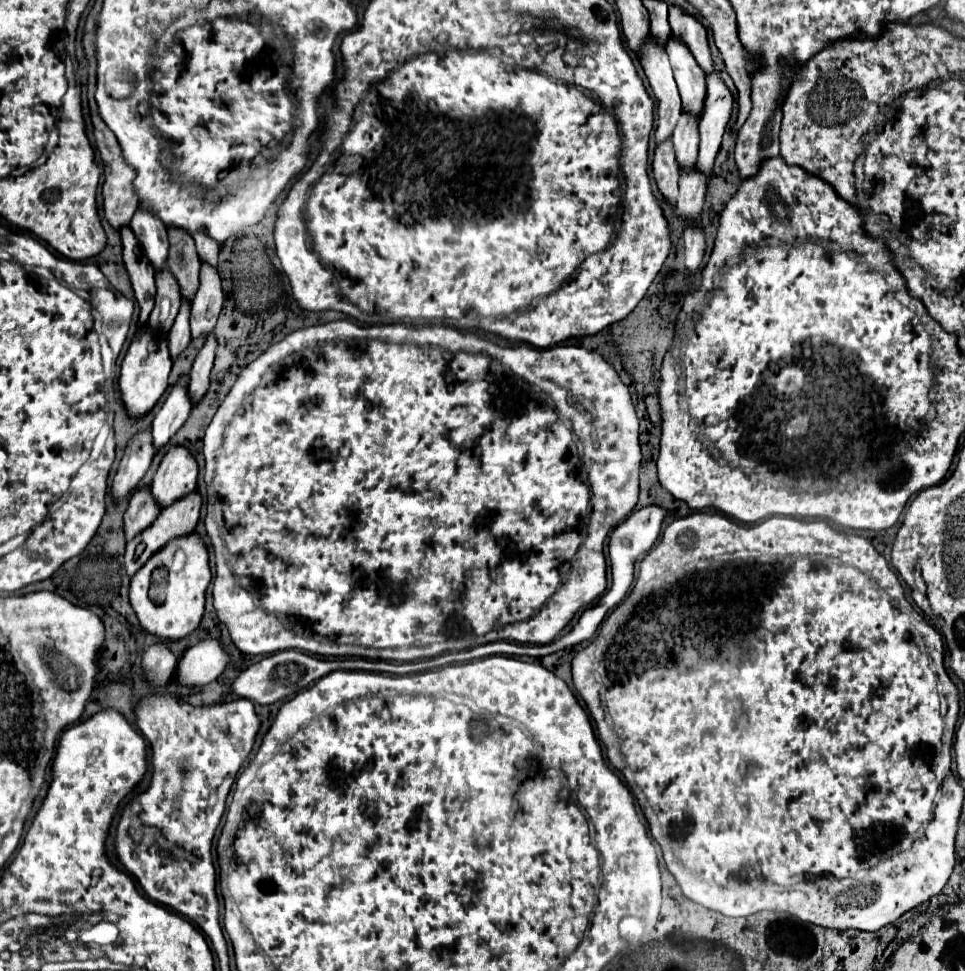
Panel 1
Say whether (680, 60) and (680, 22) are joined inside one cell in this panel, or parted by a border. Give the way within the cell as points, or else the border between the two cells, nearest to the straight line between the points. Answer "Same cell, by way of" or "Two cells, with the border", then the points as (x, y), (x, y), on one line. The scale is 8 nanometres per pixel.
Two cells, with the border (672, 35), (687, 46), (688, 53), (692, 54), (696, 63), (700, 66), (700, 69), (703, 69), (706, 75)

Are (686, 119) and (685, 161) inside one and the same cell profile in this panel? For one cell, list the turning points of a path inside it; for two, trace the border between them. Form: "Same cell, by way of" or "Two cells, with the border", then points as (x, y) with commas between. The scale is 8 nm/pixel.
Same cell, by way of (678, 140)

